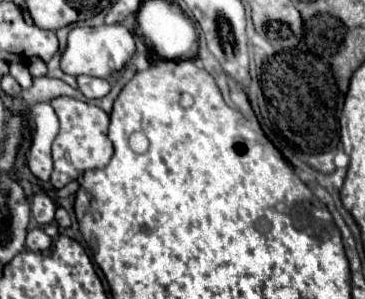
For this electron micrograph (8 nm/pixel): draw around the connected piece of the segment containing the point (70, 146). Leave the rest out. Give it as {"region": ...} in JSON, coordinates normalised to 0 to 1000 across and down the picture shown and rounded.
{"region":[[[167,318],[140,331],[140,358],[151,365],[167,411],[167,431],[145,472],[151,632],[167,632],[184,612],[211,605],[238,565],[277,565],[282,552],[293,552],[293,538],[310,525],[310,478],[293,458],[299,385],[266,351]]]}

